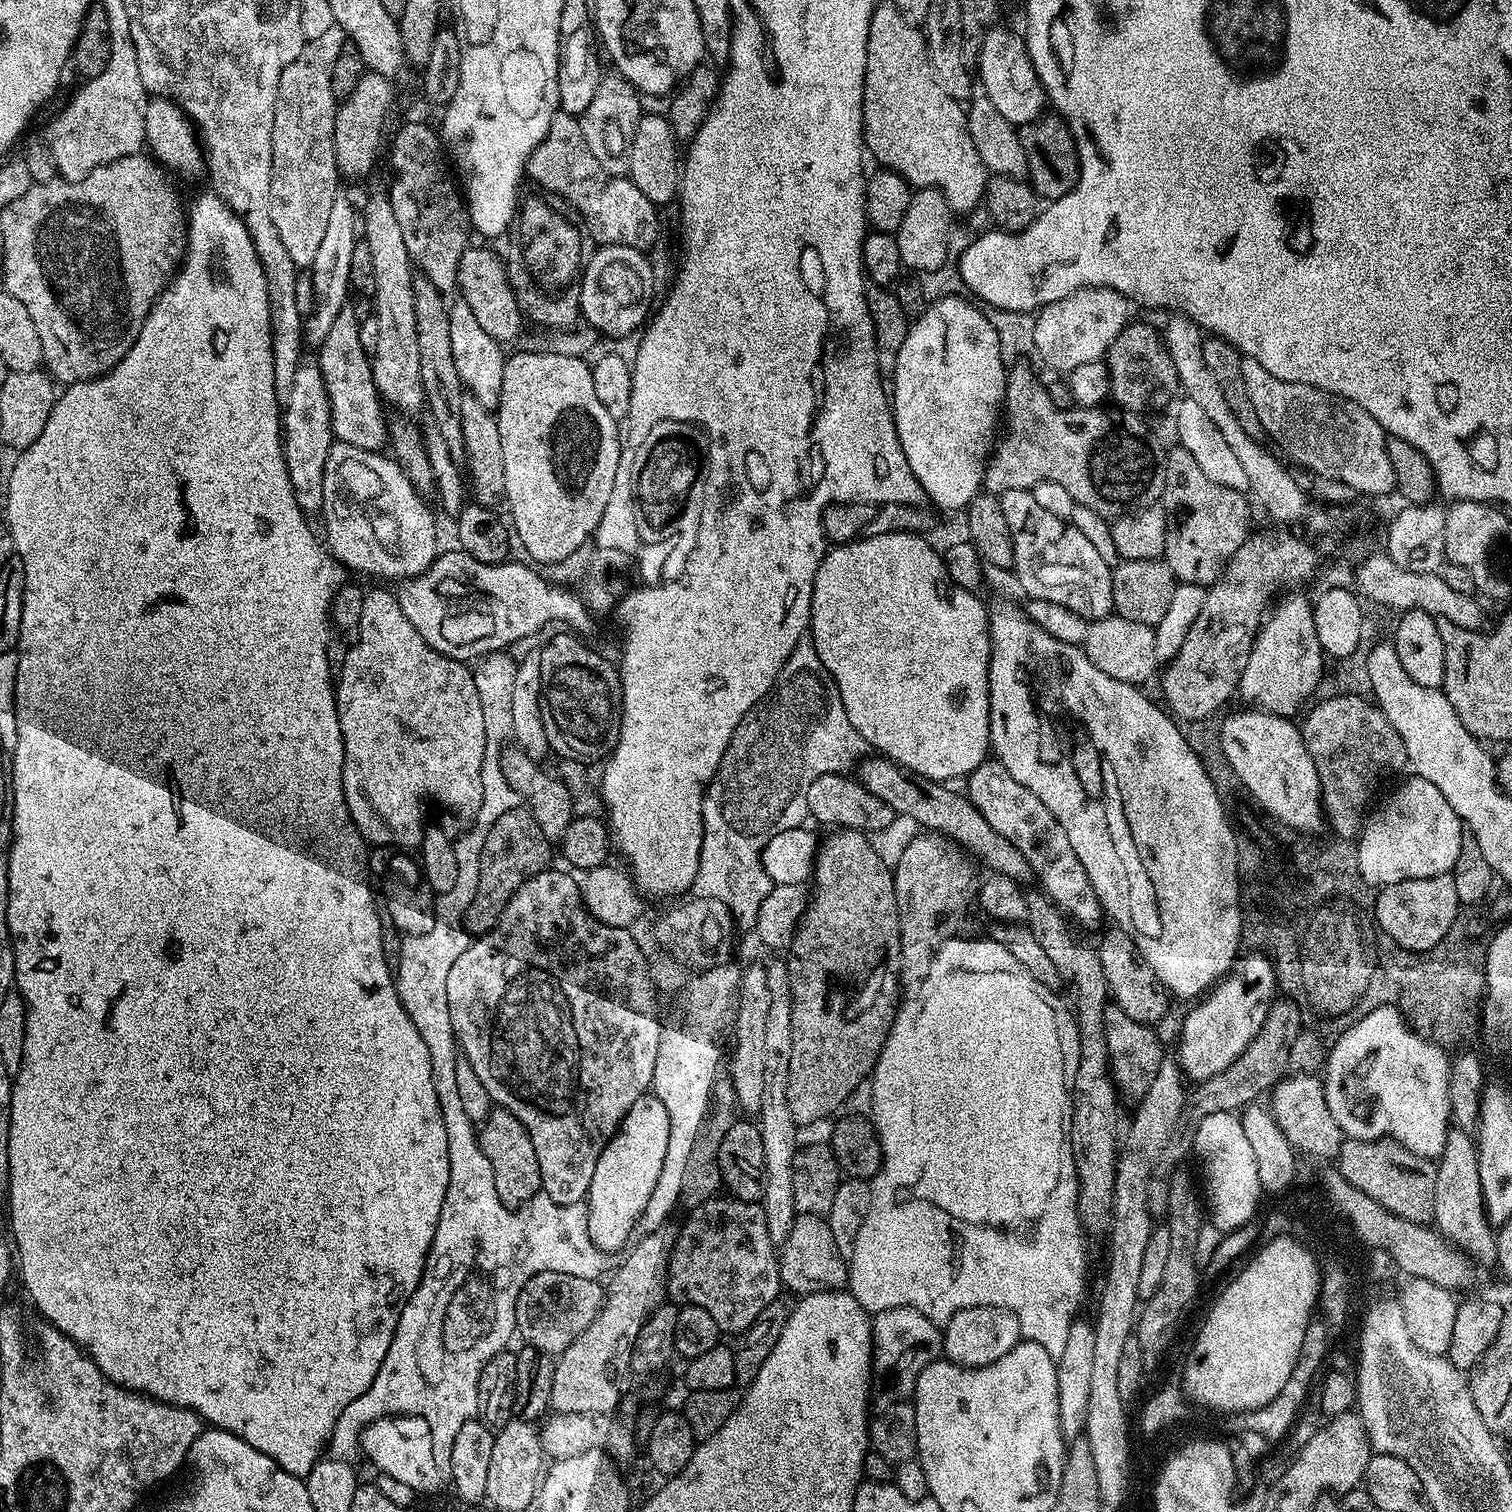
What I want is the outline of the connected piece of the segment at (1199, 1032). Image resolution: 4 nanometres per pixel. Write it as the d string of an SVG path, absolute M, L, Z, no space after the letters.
M1264 954L1245 955L1197 1003L1201 1003L1197 1008L1189 1010L1188 1017L1180 1028L1178 1063L1183 1075L1189 1081L1199 1082L1214 1078L1214 1074L1222 1074L1222 1070L1226 1070L1226 1066L1230 1066L1230 1062L1234 1062L1234 1058L1238 1058L1238 1054L1250 1046L1258 1030L1262 1030L1277 996L1276 970L1272 960Z

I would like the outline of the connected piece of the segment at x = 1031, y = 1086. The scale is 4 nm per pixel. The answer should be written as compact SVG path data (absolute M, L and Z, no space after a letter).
M953 938L947 940L936 952L936 957L932 960L930 970L926 974L926 978L921 980L916 992L908 1001L901 1003L896 1009L896 1017L892 1023L892 1029L888 1032L886 1042L880 1051L880 1057L876 1060L876 1066L870 1073L870 1084L872 1080L872 1112L870 1111L870 1119L876 1128L876 1133L880 1139L882 1146L882 1166L878 1170L878 1174L872 1177L870 1181L872 1190L872 1204L869 1206L868 1213L865 1216L865 1221L862 1222L860 1231L858 1231L857 1241L854 1242L854 1252L851 1259L847 1261L848 1278L847 1287L850 1289L854 1299L862 1305L870 1314L877 1312L885 1312L891 1308L901 1308L902 1306L910 1306L914 1310L922 1310L922 1314L926 1314L926 1318L937 1322L947 1322L954 1314L958 1314L967 1308L977 1308L978 1306L994 1306L995 1308L1005 1308L1010 1310L1018 1318L1020 1323L1020 1335L1023 1339L1033 1340L1038 1342L1046 1350L1046 1354L1050 1354L1053 1358L1058 1358L1062 1354L1062 1350L1066 1350L1066 1340L1070 1334L1074 1321L1077 1319L1076 1311L1080 1308L1080 1303L1084 1300L1084 1287L1088 1284L1088 1248L1084 1245L1084 1235L1086 1229L1080 1218L1080 1209L1076 1206L1076 1199L1080 1193L1080 1187L1076 1181L1076 1167L1074 1166L1074 1158L1072 1157L1072 1149L1068 1147L1068 1121L1072 1115L1072 1083L1074 1082L1074 1074L1078 1070L1078 1058L1080 1051L1076 1049L1076 1038L1078 1033L1073 1032L1073 1026L1068 1021L1068 1016L1065 1015L1069 1005L1062 1002L1057 1005L1056 1000L1052 996L1047 997L1047 992L1041 988L1042 984L1033 983L1029 979L1030 971L1026 970L1025 966L1018 958L1014 958L1010 954L1007 947L1001 944L999 939L994 940L960 940L961 938Z

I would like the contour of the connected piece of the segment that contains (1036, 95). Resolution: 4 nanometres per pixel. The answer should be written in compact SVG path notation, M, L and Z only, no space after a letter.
M1000 27L989 28L982 37L982 43L979 45L980 57L976 60L977 66L980 67L978 84L979 87L980 84L984 87L983 95L988 97L1003 118L1015 126L1023 126L1039 118L1045 111L1044 87L1030 62L1028 46L1023 35L1019 31L1011 32L1008 28Z

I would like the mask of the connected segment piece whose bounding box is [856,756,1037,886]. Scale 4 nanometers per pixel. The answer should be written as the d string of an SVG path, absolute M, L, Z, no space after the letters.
M868 756L861 760L856 768L856 778L872 794L886 802L897 815L910 816L919 827L946 836L973 857L979 856L991 873L1002 873L1022 886L1030 886L1028 884L1033 885L1037 881L1036 872L1026 861L1026 856L990 826L965 793L958 793L950 789L953 787L939 781L928 780L881 756Z

